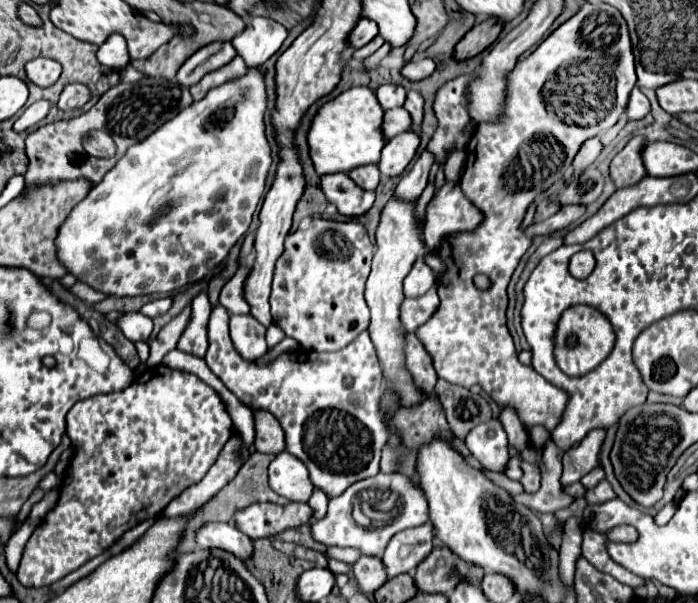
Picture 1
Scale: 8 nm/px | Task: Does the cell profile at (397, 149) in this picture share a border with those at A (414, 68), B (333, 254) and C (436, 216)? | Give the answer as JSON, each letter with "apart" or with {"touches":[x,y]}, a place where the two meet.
{"A":"apart","B":"apart","C":"apart"}

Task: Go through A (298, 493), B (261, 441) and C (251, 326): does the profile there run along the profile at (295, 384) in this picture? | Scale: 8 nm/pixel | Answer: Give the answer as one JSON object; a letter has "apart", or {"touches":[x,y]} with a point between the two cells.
{"A":{"touches":[304,466]},"B":{"touches":[277,420]},"C":{"touches":[234,344]}}

